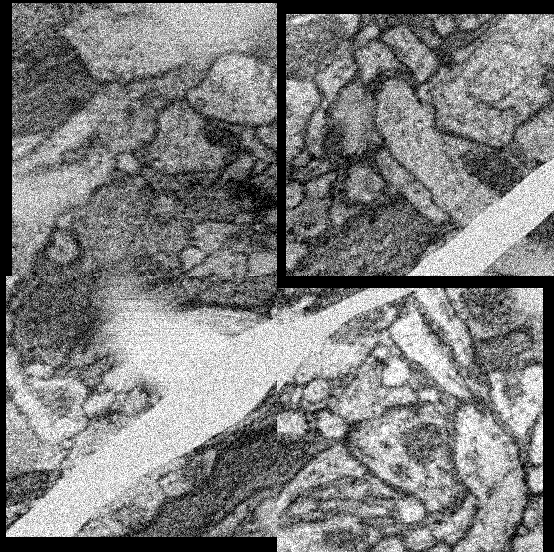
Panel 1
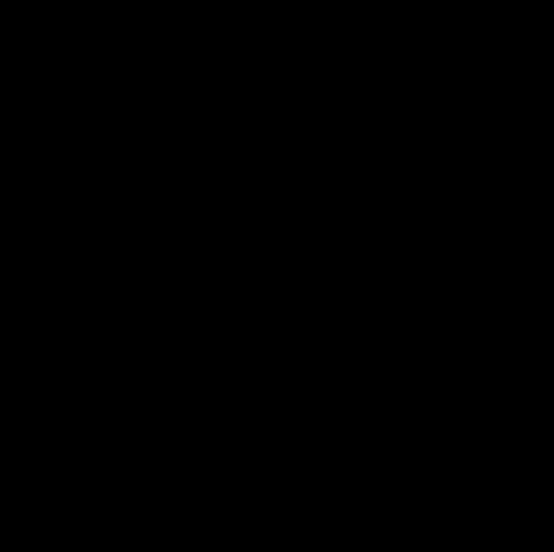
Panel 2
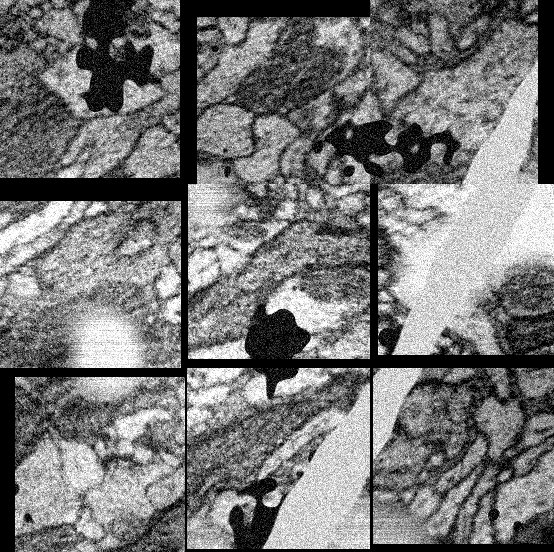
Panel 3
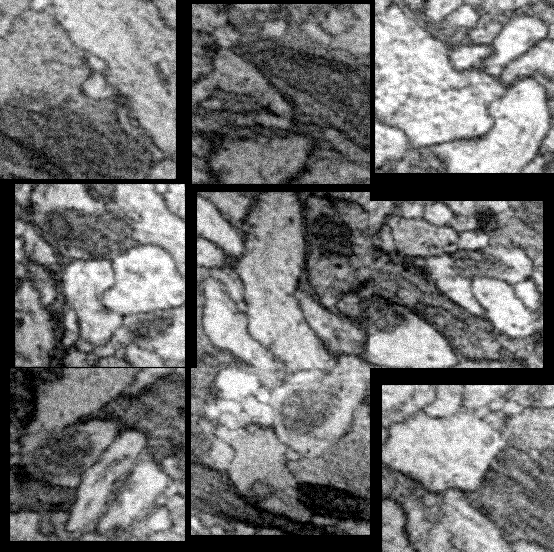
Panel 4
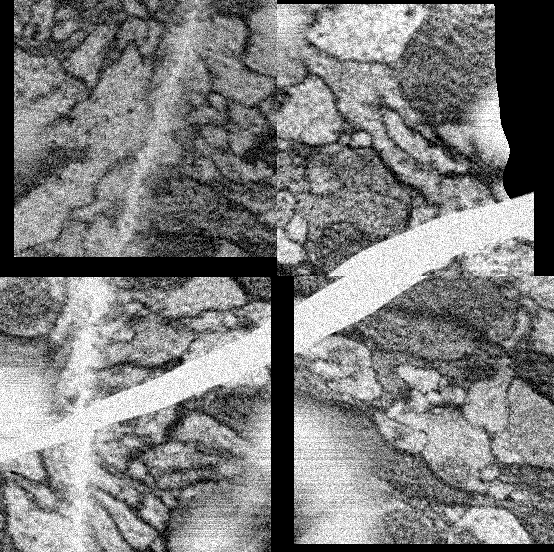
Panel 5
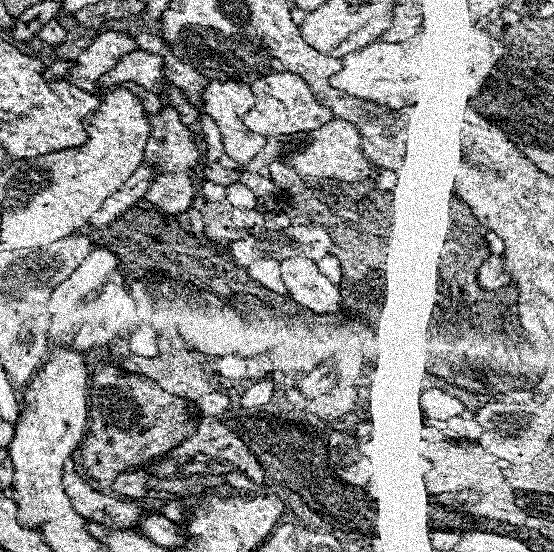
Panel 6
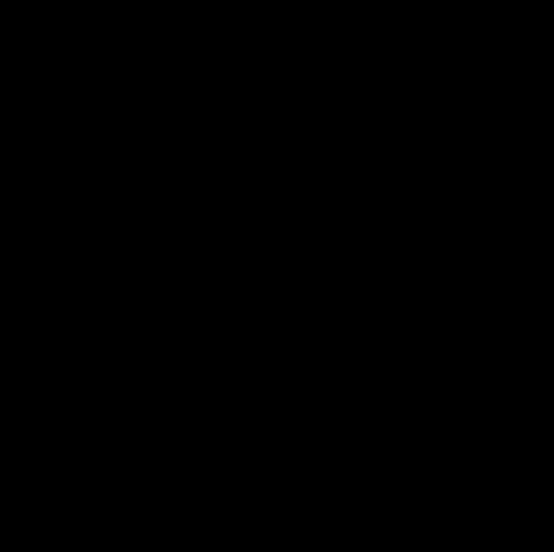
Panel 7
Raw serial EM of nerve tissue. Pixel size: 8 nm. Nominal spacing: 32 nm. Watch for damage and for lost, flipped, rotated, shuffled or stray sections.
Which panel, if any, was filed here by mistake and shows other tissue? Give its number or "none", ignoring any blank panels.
none

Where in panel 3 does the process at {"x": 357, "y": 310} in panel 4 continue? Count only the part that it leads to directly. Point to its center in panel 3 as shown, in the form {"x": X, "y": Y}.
{"x": 436, "y": 460}

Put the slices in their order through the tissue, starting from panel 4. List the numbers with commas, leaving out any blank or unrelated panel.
4, 6, 1, 5, 3

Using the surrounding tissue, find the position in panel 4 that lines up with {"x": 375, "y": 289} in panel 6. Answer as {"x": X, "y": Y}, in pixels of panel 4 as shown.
{"x": 17, "y": 106}

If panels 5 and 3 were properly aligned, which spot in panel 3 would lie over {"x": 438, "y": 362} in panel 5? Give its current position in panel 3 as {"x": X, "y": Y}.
{"x": 110, "y": 406}

